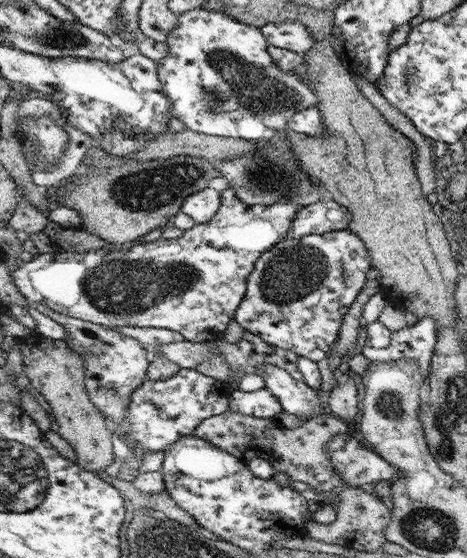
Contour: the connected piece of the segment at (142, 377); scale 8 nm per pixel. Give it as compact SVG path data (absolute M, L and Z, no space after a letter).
M43 303L34 304L35 308L49 316L68 331L67 341L70 346L80 354L86 356L88 364L87 381L88 388L92 394L92 400L109 417L113 418L116 424L120 424L132 401L132 393L143 385L148 377L148 364L151 363L151 353L144 343L135 338L123 335L117 329L111 329L107 325L100 325L89 321L73 318L68 314L57 312Z

